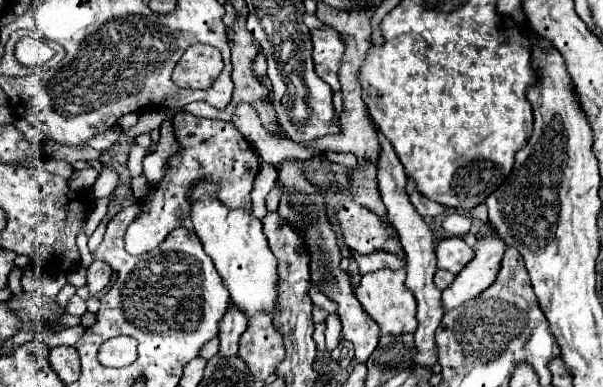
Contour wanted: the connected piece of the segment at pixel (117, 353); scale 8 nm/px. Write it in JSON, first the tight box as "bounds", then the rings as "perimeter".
{"bounds":[99,337,137,367],"perimeter":[[[113,337],[105,341],[99,349],[101,365],[125,367],[125,363],[133,363],[137,355],[137,343],[131,337]]]}

